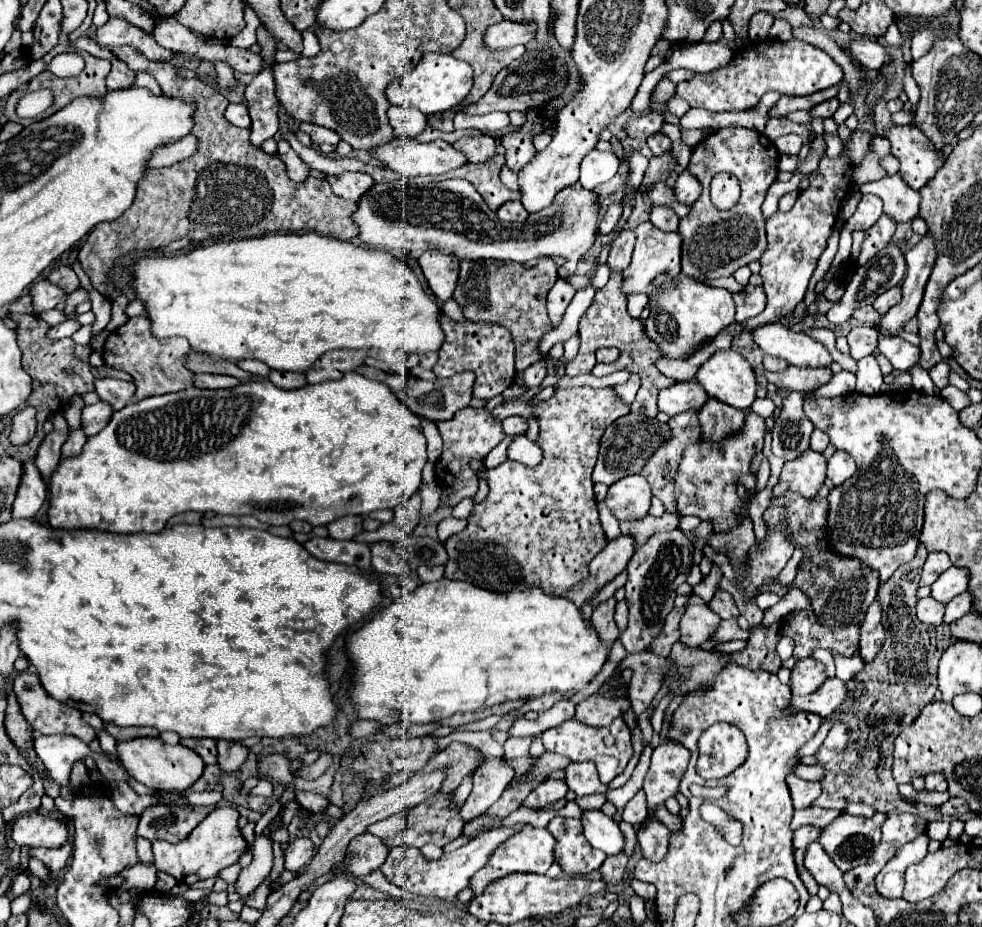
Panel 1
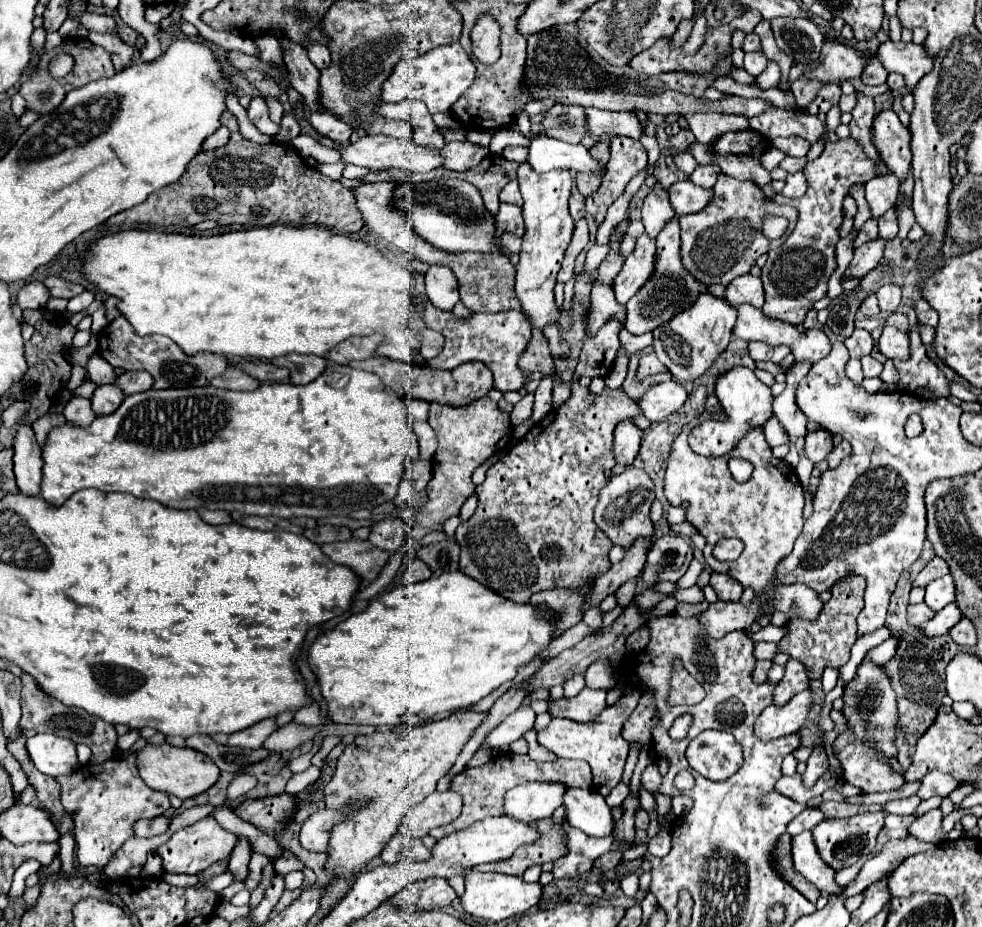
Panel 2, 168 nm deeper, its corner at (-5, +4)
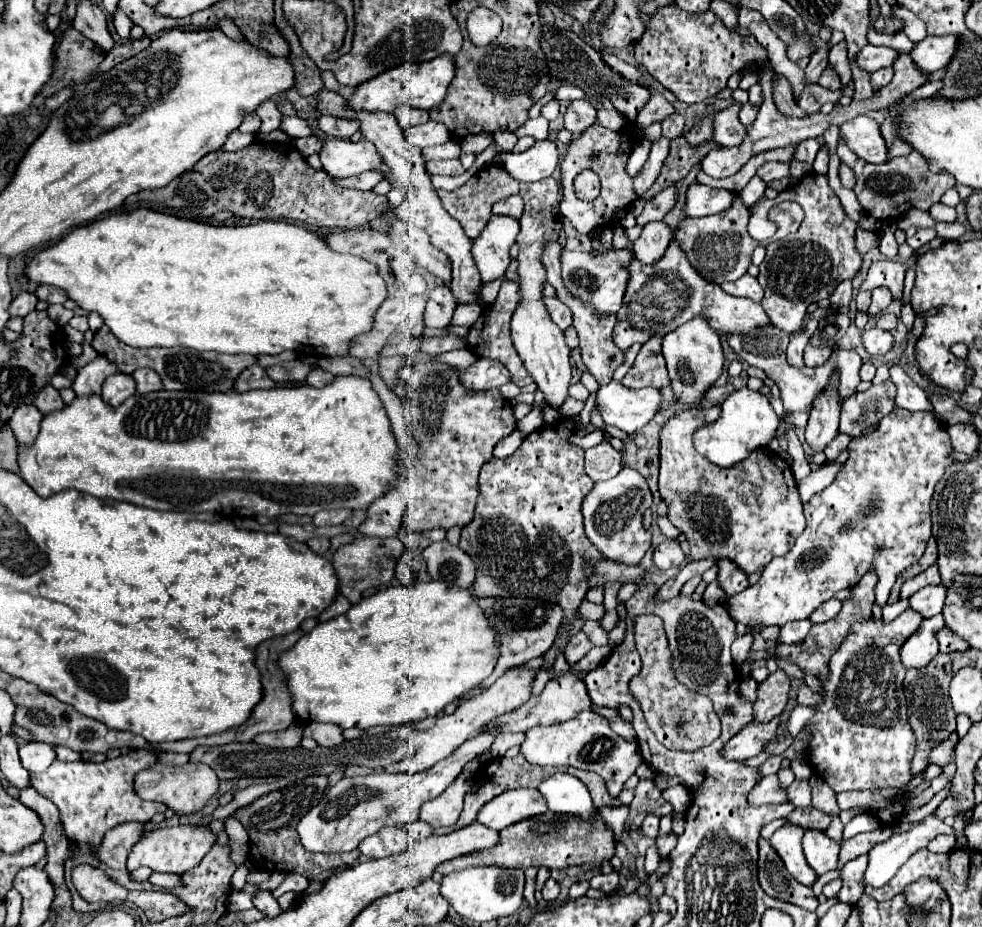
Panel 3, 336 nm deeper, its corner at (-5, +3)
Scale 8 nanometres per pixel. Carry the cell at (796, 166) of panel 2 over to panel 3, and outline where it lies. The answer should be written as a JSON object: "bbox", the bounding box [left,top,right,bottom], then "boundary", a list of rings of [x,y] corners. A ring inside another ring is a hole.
{"bbox":[757,162,789,182],"boundary":[[[767,162],[757,170],[757,174],[765,182],[771,182],[775,178],[789,178],[789,162]]]}

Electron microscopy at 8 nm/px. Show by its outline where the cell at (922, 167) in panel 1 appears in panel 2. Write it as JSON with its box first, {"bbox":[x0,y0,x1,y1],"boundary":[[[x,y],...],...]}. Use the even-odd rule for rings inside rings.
{"bbox":[873,111,911,177],"boundary":[[[881,111],[873,125],[873,145],[879,151],[885,165],[899,177],[907,177],[911,165],[911,133],[901,125],[893,111]]]}

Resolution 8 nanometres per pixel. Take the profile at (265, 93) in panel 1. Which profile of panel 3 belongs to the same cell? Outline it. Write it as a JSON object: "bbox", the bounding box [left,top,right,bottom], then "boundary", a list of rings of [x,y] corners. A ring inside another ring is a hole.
{"bbox":[281,118,311,138],"boundary":[[[285,118],[281,120],[281,130],[291,136],[291,138],[301,138],[301,136],[311,136],[311,128],[303,118]]]}

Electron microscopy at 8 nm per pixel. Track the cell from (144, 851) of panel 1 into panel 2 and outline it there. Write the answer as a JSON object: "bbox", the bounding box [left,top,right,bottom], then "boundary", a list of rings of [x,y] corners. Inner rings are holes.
{"bbox":[141,851,163,879],"boundary":[[[151,851],[151,853],[149,853],[149,857],[147,857],[147,863],[143,865],[143,871],[141,871],[141,875],[143,875],[143,877],[157,877],[157,879],[163,875],[161,861],[159,861],[159,857],[155,855],[155,851]]]}

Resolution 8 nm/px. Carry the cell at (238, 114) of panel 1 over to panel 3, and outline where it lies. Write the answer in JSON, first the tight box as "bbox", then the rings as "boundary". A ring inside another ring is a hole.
{"bbox":[257,100,281,132],"boundary":[[[267,100],[263,102],[259,108],[257,108],[257,116],[261,118],[261,132],[273,132],[279,128],[279,122],[281,122],[281,114],[275,106],[273,100]]]}

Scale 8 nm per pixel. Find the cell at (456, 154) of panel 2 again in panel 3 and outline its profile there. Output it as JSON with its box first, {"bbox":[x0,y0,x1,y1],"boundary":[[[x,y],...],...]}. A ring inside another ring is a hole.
{"bbox":[425,158,465,176],"boundary":[[[459,158],[429,160],[429,162],[425,162],[425,170],[429,174],[445,174],[445,176],[457,176],[457,174],[465,172],[465,168],[463,168],[463,164],[461,164]]]}

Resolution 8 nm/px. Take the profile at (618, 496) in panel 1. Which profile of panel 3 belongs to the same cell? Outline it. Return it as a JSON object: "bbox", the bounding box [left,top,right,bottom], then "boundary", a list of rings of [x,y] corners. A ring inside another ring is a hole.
{"bbox":[583,468,653,566],"boundary":[[[623,468],[615,478],[597,482],[595,488],[583,500],[585,516],[585,534],[587,538],[611,560],[635,566],[641,562],[645,552],[651,546],[651,532],[643,528],[643,512],[653,504],[653,494],[647,480],[637,474],[637,470]]]}

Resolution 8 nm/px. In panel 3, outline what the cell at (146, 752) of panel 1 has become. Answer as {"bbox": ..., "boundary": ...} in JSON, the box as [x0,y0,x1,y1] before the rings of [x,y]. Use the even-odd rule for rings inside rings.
{"bbox":[135,762,219,814],"boundary":[[[187,762],[185,766],[169,766],[169,764],[153,764],[151,768],[139,772],[135,776],[135,790],[143,800],[163,802],[173,808],[177,814],[191,814],[205,806],[205,802],[217,792],[219,778],[207,764]]]}

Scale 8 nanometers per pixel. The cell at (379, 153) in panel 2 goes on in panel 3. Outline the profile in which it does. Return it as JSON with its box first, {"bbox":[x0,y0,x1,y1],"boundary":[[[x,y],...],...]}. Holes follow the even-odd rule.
{"bbox":[321,140,383,178],"boundary":[[[327,140],[321,154],[323,170],[329,176],[347,178],[347,176],[359,176],[369,170],[381,170],[383,158],[375,150],[375,144],[367,140],[349,142],[349,140]]]}

